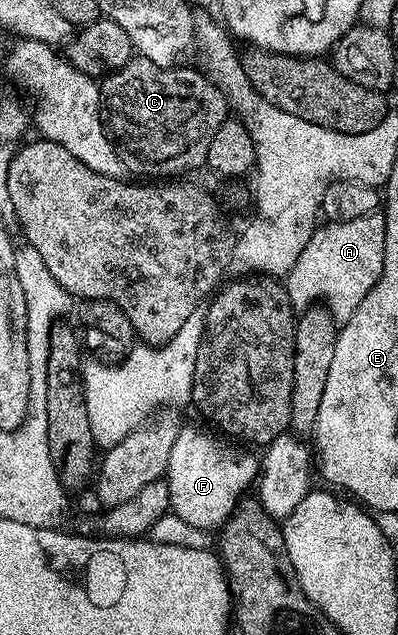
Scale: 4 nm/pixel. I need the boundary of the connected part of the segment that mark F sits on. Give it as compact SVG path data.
M179 428L176 443L172 443L172 451L168 455L164 478L170 493L170 512L192 527L205 531L221 530L235 516L238 500L249 489L251 492L260 472L257 456L253 457L242 449L233 449L229 440L215 436L202 429Z

